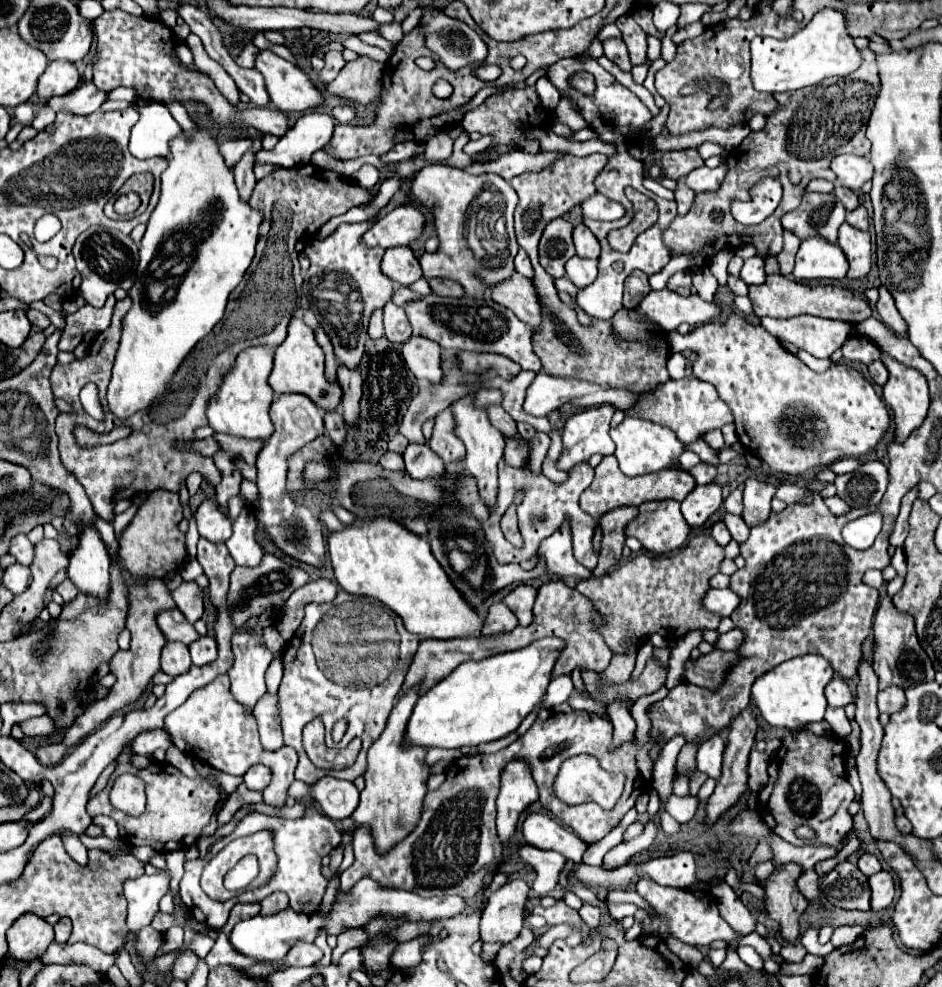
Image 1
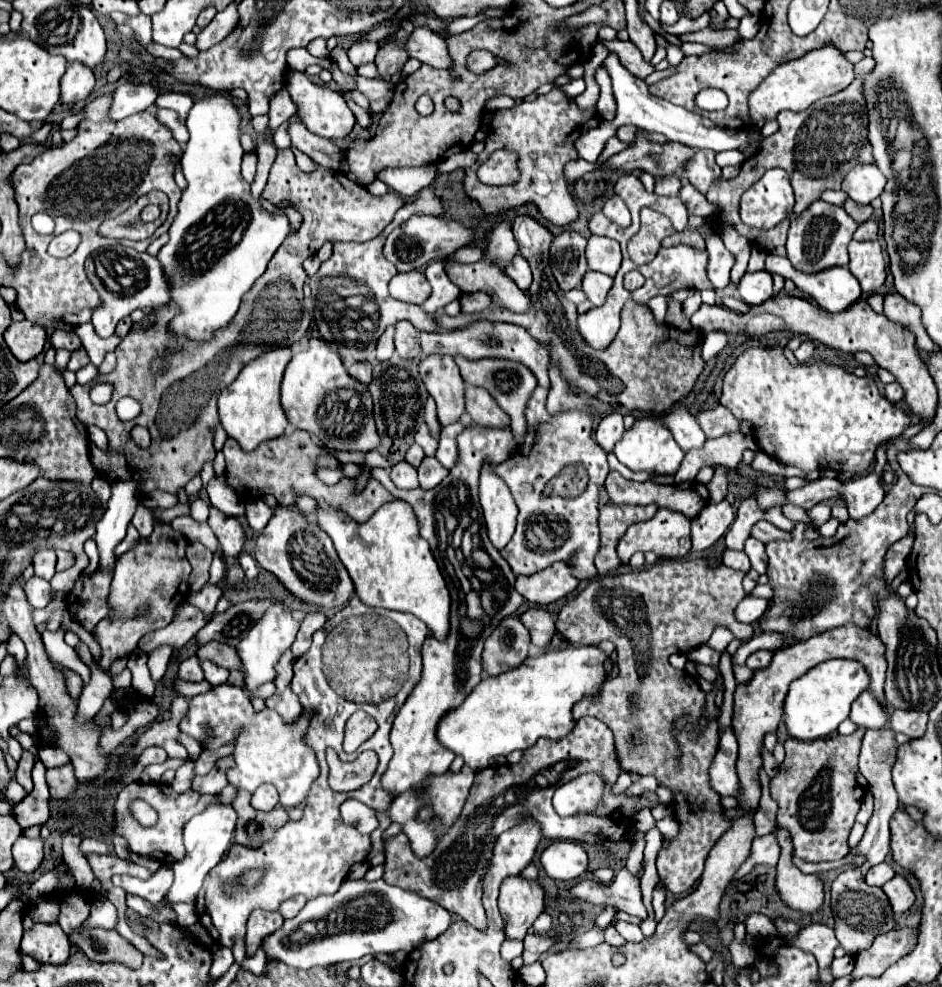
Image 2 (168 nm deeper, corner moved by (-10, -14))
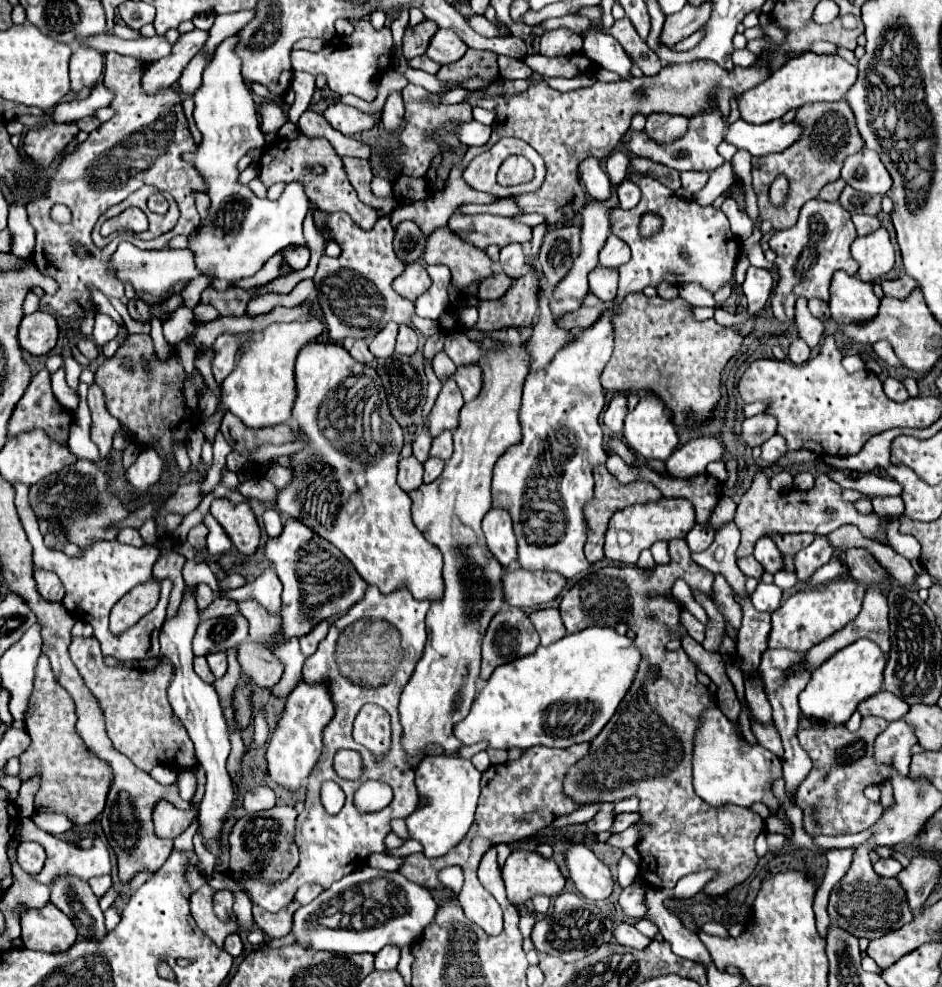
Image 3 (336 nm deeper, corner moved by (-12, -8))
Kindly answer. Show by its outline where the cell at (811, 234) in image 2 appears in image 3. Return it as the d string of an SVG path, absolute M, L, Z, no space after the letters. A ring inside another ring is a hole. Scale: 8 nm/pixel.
M813 199L803 205L795 227L777 231L769 239L771 249L777 253L775 265L779 271L779 281L777 281L775 293L781 293L781 295L774 295L770 301L771 309L777 319L784 321L787 315L787 319L793 321L795 319L795 301L799 297L805 297L805 299L817 297L827 303L829 285L831 285L835 271L845 271L847 275L857 275L859 265L851 257L851 251L849 251L855 237L857 237L857 233L855 233L851 215L845 213L845 209L841 209L841 205L837 201L829 203L823 199Z

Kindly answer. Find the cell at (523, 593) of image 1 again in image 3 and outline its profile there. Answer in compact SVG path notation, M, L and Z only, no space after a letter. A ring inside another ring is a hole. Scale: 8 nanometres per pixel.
M555 607L531 613L531 621L533 621L533 625L541 637L541 645L549 645L549 643L567 635L565 625L559 617L559 609L555 609Z

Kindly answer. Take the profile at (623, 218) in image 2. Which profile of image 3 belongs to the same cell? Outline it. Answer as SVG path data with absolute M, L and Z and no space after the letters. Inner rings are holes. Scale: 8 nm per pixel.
M625 179L625 181L619 185L617 193L619 193L619 201L621 201L621 207L623 207L623 209L635 207L637 201L641 199L641 189L639 189L637 183L633 183L631 179Z

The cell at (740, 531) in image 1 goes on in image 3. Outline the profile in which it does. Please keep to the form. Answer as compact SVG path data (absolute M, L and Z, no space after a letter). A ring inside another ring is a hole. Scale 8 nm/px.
M769 537L757 541L753 557L755 557L769 573L777 573L777 571L783 569L783 555L779 553L777 545L775 545Z

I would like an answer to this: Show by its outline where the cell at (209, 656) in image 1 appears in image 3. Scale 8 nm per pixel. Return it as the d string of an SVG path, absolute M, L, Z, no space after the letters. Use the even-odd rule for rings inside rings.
M213 653L213 655L209 655L209 657L207 657L207 663L209 663L211 673L213 673L217 679L225 675L225 671L227 671L227 657L225 657L225 653Z

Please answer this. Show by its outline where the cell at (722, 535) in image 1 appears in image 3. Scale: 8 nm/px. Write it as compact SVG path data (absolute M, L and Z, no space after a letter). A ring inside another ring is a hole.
M743 557L743 559L737 559L737 565L739 565L739 569L747 575L747 577L753 577L753 579L757 579L757 581L761 581L761 575L765 573L765 569L757 563L757 559L755 557Z

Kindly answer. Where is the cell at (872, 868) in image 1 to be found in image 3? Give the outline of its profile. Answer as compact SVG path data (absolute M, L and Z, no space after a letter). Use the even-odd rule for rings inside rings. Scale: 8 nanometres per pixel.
M879 859L873 867L875 867L875 873L881 877L897 877L899 871L903 869L897 859Z

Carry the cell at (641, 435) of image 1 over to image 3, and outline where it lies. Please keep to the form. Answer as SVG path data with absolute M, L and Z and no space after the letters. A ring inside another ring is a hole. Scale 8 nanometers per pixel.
M647 393L625 417L625 441L645 459L667 461L677 447L677 431L657 393Z

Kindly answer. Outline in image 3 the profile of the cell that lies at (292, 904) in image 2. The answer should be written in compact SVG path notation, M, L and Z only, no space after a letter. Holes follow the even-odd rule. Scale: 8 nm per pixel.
M307 883L307 885L303 885L303 887L297 889L297 893L295 893L295 901L299 901L301 905L307 905L307 903L311 903L311 901L321 893L321 891L323 891L321 885Z

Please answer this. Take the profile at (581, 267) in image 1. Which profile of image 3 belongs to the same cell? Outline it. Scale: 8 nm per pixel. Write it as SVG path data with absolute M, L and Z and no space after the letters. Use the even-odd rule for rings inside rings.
M597 265L591 273L589 273L589 287L591 291L601 299L601 301L613 301L617 295L617 269L607 269Z

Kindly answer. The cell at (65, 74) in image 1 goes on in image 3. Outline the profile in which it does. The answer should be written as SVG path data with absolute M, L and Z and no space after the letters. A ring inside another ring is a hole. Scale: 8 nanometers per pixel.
M79 45L73 55L71 55L71 89L77 93L83 87L93 87L99 77L103 75L103 67L105 67L105 57L101 51Z

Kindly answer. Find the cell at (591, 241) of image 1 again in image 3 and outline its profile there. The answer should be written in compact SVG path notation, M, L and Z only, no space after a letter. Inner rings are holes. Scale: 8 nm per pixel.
M611 235L611 237L607 239L607 243L605 243L605 247L601 249L599 261L601 261L603 267L613 267L613 269L617 269L617 267L625 265L625 263L629 261L629 257L631 257L631 251L629 251L627 243L621 241L619 237Z

